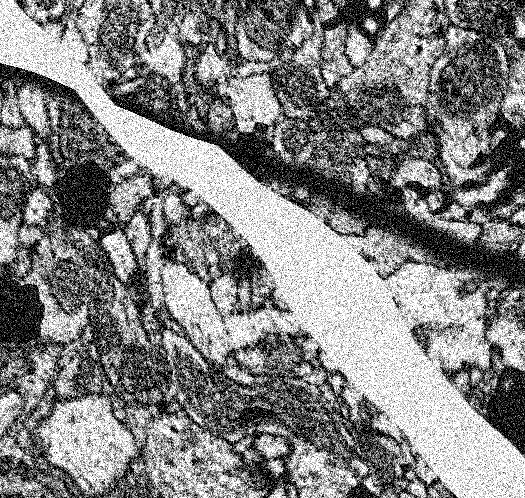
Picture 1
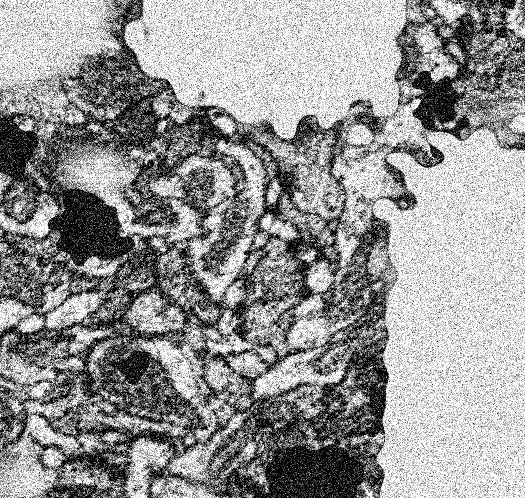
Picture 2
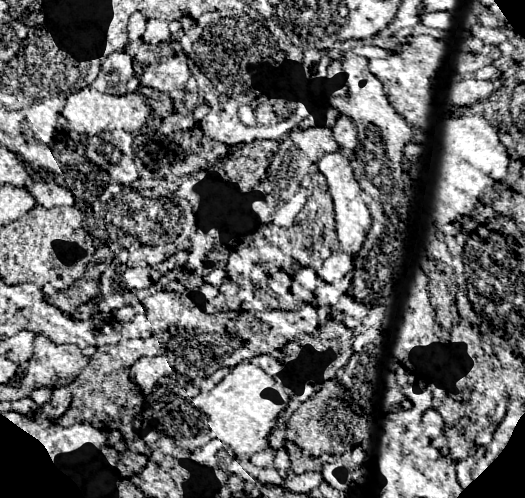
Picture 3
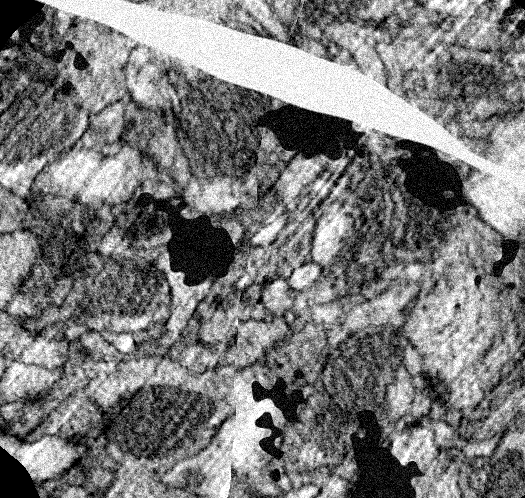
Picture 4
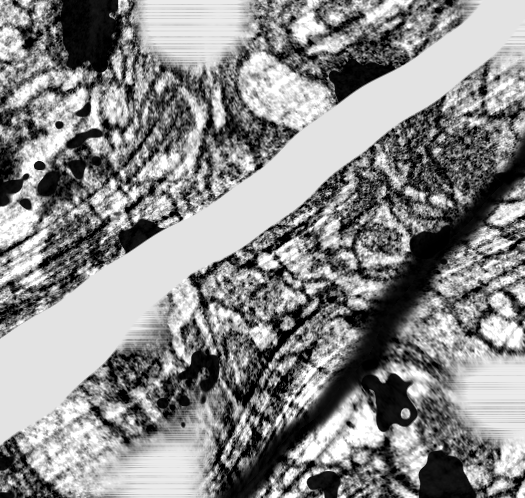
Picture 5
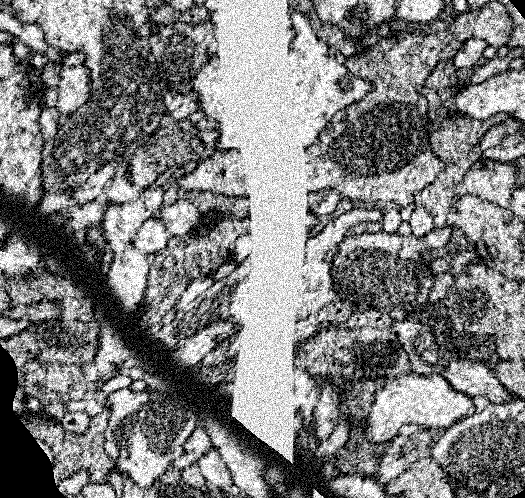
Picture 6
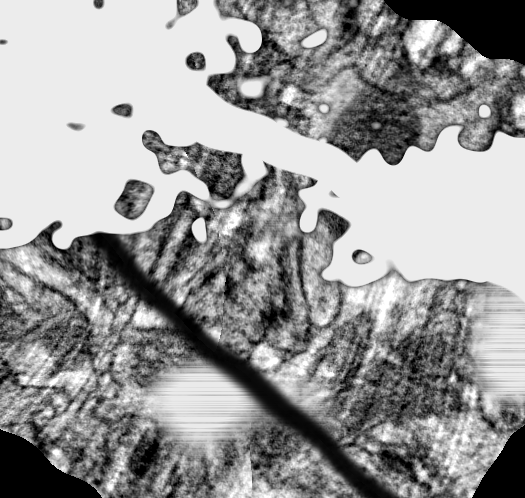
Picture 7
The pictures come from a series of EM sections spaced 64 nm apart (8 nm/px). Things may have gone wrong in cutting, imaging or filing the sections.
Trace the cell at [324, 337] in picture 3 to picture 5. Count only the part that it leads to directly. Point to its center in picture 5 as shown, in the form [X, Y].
[268, 404]

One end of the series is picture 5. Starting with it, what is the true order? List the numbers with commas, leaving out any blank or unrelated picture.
5, 2, 1, 7, 6, 4, 3

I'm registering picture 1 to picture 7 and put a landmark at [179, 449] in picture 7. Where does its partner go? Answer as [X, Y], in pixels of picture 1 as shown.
[49, 350]

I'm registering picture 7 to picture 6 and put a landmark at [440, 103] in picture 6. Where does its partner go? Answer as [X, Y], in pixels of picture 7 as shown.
[419, 81]

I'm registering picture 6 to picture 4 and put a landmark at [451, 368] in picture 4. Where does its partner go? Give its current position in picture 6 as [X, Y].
[14, 115]

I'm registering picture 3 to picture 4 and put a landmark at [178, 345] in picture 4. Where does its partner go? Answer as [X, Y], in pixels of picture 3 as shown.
[201, 280]

